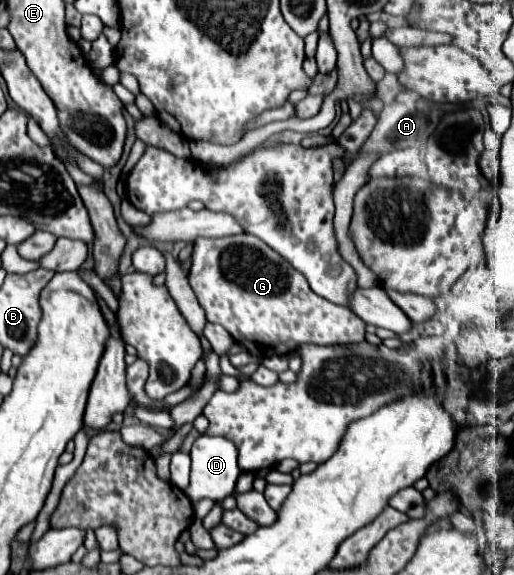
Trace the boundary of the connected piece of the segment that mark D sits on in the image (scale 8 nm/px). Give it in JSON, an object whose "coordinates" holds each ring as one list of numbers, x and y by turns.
{"coordinates":[[199,435,191,447,191,485,185,489,185,495,195,503,203,497,211,501,223,501,235,491,235,481,239,477,237,467,237,449,227,437,209,437]]}

